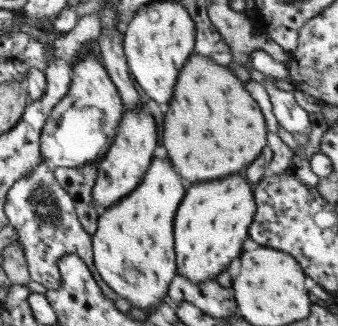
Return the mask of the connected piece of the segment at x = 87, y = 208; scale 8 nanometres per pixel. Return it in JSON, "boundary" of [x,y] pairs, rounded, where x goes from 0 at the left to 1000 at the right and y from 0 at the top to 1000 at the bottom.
{"boundary":[[[249,503],[228,515],[157,515],[163,552],[207,601],[231,678],[260,721],[281,712],[293,663],[269,601],[284,528],[287,509],[278,503]]]}

